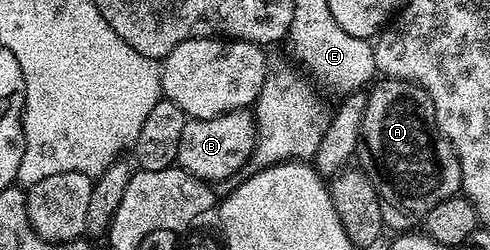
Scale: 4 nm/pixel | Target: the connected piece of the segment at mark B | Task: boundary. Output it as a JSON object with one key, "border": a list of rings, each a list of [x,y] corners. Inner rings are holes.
{"border":[[[234,109],[232,113],[213,119],[188,119],[185,131],[181,131],[178,168],[208,183],[223,181],[242,170],[245,162],[251,158],[256,140],[257,122],[247,109]]]}

